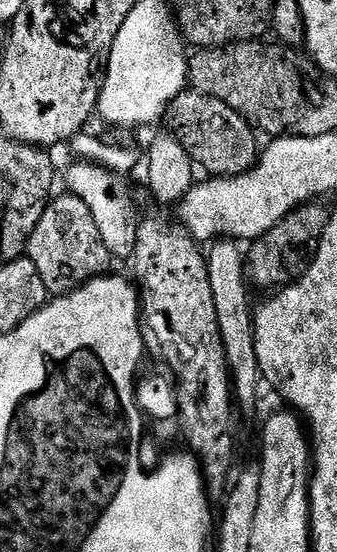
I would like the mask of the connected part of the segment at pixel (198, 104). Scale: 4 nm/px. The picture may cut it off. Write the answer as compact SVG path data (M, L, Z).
M192 90L184 91L172 100L165 113L166 121L168 132L174 135L175 139L182 145L192 164L198 168L199 166L203 167L208 176L231 178L243 175L257 162L257 149L255 151L254 147L241 135L234 112L223 102L217 101L216 98L205 97Z

